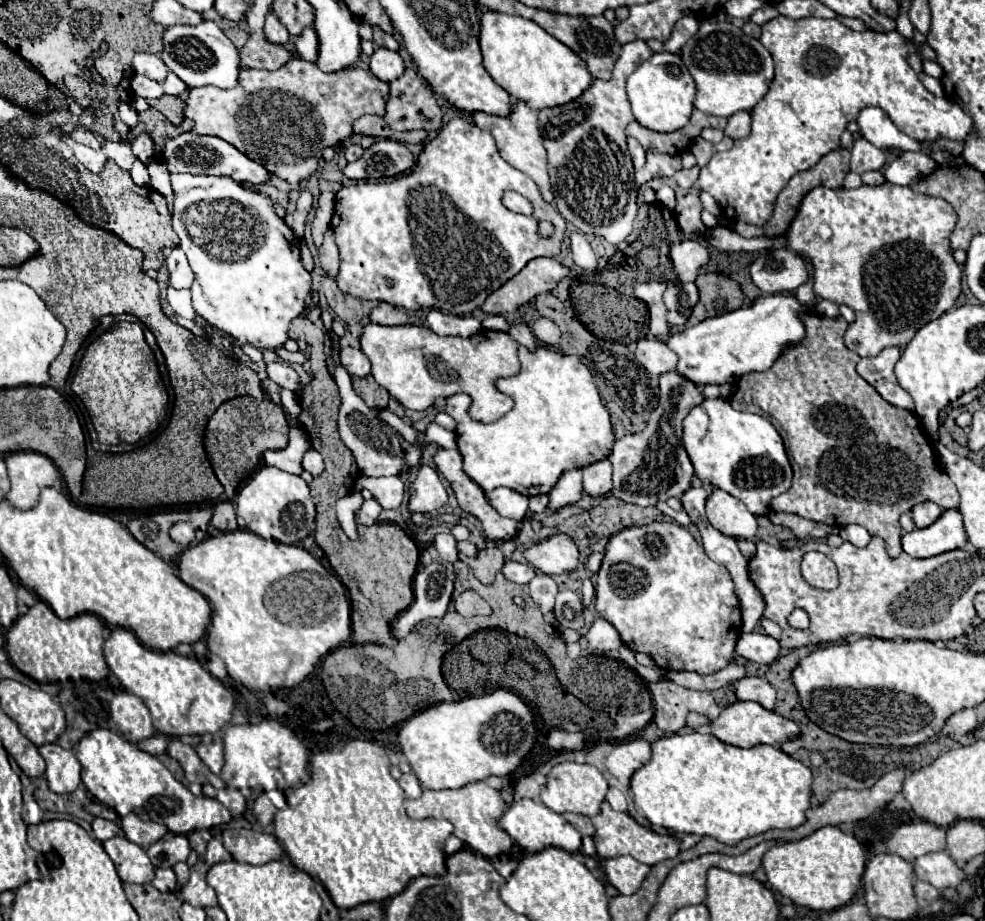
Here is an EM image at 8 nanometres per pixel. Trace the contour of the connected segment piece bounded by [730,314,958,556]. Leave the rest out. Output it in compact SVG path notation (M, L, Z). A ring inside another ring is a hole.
M806 314L802 316L802 322L806 324L806 338L798 346L788 348L770 370L744 374L736 384L736 392L730 396L730 402L738 410L748 410L768 418L782 436L793 469L792 486L788 492L776 496L770 508L774 512L788 512L838 528L860 524L886 542L890 556L898 556L902 552L900 514L926 500L936 502L942 510L956 508L958 490L934 458L934 450L918 416L888 404L876 394L876 390L872 390L872 386L868 386L868 382L864 382L864 378L860 378L860 374L856 374L860 356L844 346L844 332L848 328L844 316L826 318Z

